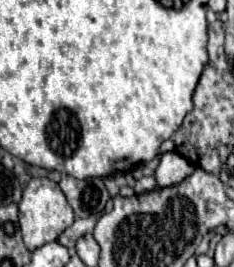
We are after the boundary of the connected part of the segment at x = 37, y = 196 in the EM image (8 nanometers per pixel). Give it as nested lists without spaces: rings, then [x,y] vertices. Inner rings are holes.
[[[40,177],[40,179],[32,179],[24,193],[22,193],[22,201],[18,203],[19,220],[18,227],[20,227],[22,237],[24,237],[24,245],[28,251],[34,251],[38,247],[42,247],[44,243],[50,243],[54,239],[58,239],[66,227],[72,225],[74,221],[74,211],[70,209],[64,193],[60,191],[60,187],[46,179],[46,177]]]

